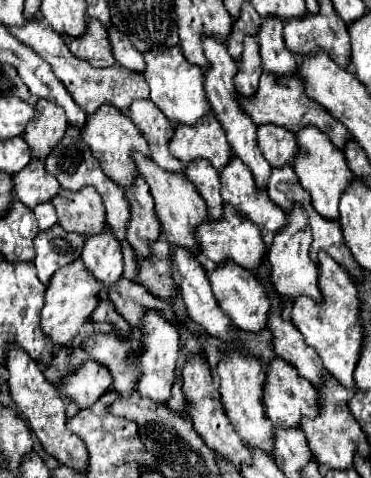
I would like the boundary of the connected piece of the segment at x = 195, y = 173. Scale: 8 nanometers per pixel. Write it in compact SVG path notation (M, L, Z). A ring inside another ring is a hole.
M197 160L197 162L187 164L185 174L195 184L197 192L203 196L209 216L211 218L221 218L223 198L219 194L219 172L213 166L209 166L209 162Z

